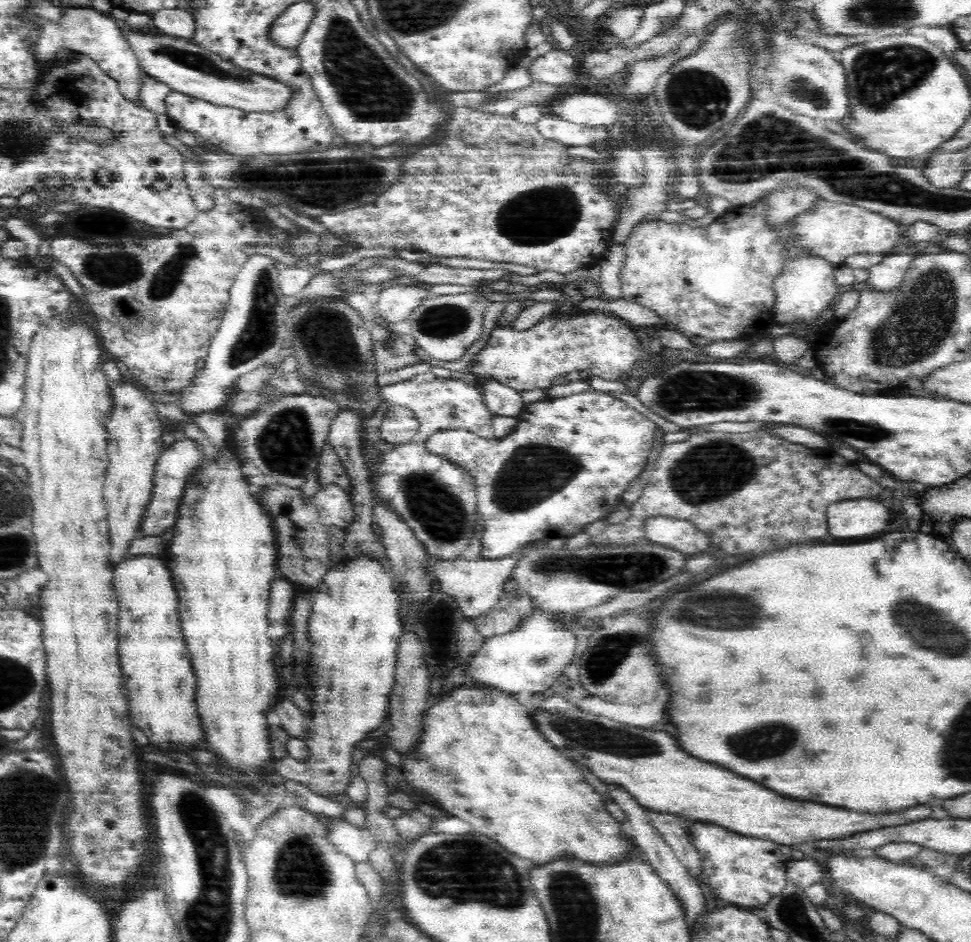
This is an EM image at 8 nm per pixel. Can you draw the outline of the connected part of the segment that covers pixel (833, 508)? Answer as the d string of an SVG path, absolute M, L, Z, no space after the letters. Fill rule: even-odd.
M874 499L842 500L828 506L828 534L836 538L862 538L882 532L890 524L888 508Z

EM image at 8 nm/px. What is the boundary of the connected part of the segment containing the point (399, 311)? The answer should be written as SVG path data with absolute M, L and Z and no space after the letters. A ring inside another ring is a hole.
M397 285L377 296L377 312L388 322L409 320L409 316L431 294L420 286Z

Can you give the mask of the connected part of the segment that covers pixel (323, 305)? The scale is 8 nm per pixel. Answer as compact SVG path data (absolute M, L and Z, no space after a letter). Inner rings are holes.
M320 297L314 301L304 301L288 310L288 318L284 326L292 328L286 333L286 339L290 340L290 348L286 352L294 356L297 365L296 372L304 378L304 384L318 386L324 398L329 398L339 404L340 410L355 410L363 414L363 420L370 418L375 414L376 408L380 406L380 385L378 385L378 374L376 373L376 348L368 323L360 316L358 310L354 309L344 299L334 297Z

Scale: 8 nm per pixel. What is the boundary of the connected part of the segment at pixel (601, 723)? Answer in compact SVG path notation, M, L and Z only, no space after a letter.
M580 707L570 708L568 712L548 712L540 708L540 712L532 712L532 722L538 724L548 742L576 767L588 768L588 772L607 788L624 787L647 810L684 815L685 823L712 823L736 834L784 844L784 848L800 848L800 844L808 844L808 840L840 838L906 824L910 820L932 818L930 806L912 808L912 812L900 812L898 816L868 816L844 808L828 808L828 804L788 800L786 796L754 784L752 779L746 780L744 776L716 768L716 764L704 764L704 760L688 756L688 752L684 752L666 732L618 724L611 718L586 712Z

